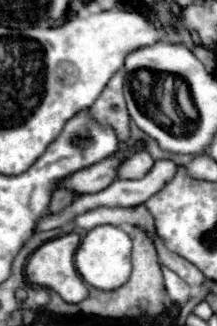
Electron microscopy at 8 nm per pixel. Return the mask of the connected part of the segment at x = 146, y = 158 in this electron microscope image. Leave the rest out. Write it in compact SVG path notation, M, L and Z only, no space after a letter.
M134 151L124 157L116 169L120 179L142 179L154 165L154 159L146 151Z

